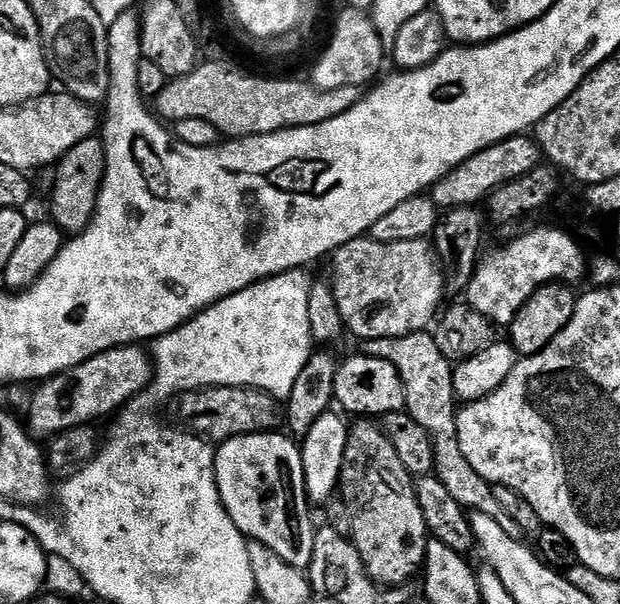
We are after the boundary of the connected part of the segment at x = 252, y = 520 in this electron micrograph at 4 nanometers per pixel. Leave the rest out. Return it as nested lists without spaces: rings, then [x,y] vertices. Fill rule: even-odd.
[[[283,432],[246,434],[230,438],[218,447],[215,456],[215,475],[221,500],[237,528],[248,539],[264,542],[281,560],[306,571],[313,560],[313,544],[317,522],[311,519],[312,503],[303,484],[303,452],[283,435]]]

